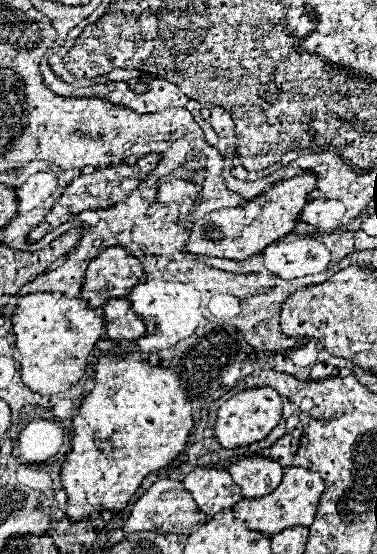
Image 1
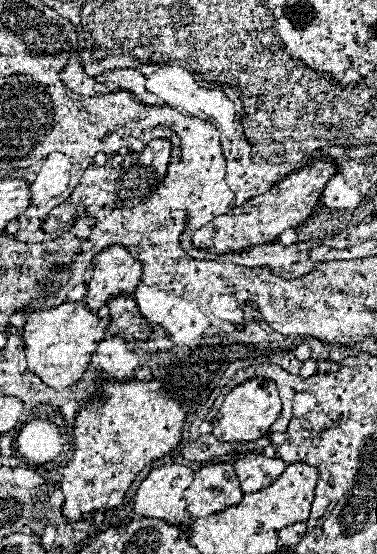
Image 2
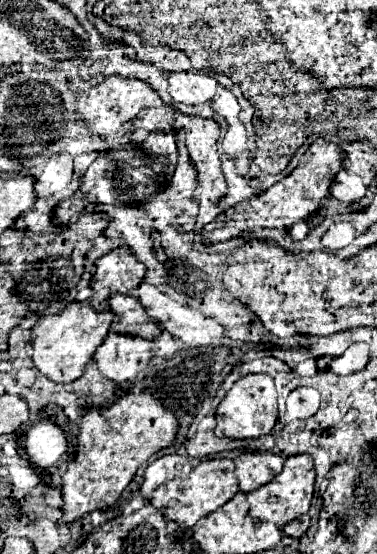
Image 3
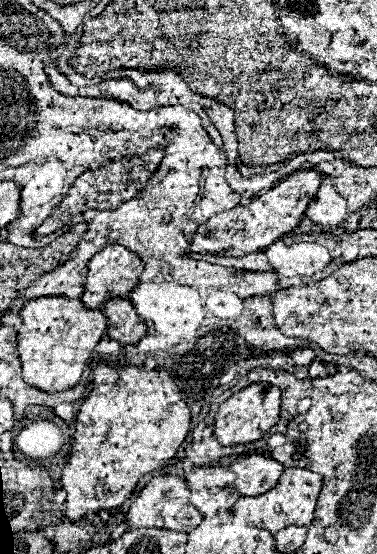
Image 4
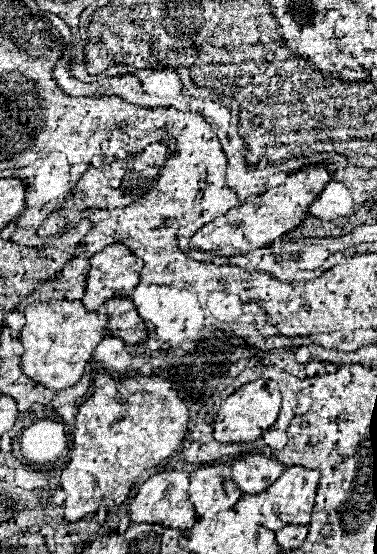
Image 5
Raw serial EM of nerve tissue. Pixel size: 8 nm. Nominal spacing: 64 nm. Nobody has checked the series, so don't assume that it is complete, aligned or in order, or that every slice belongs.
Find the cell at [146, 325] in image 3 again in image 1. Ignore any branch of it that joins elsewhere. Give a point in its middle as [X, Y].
[124, 325]

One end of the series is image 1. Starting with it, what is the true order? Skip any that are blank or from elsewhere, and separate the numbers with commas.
1, 4, 5, 2, 3

